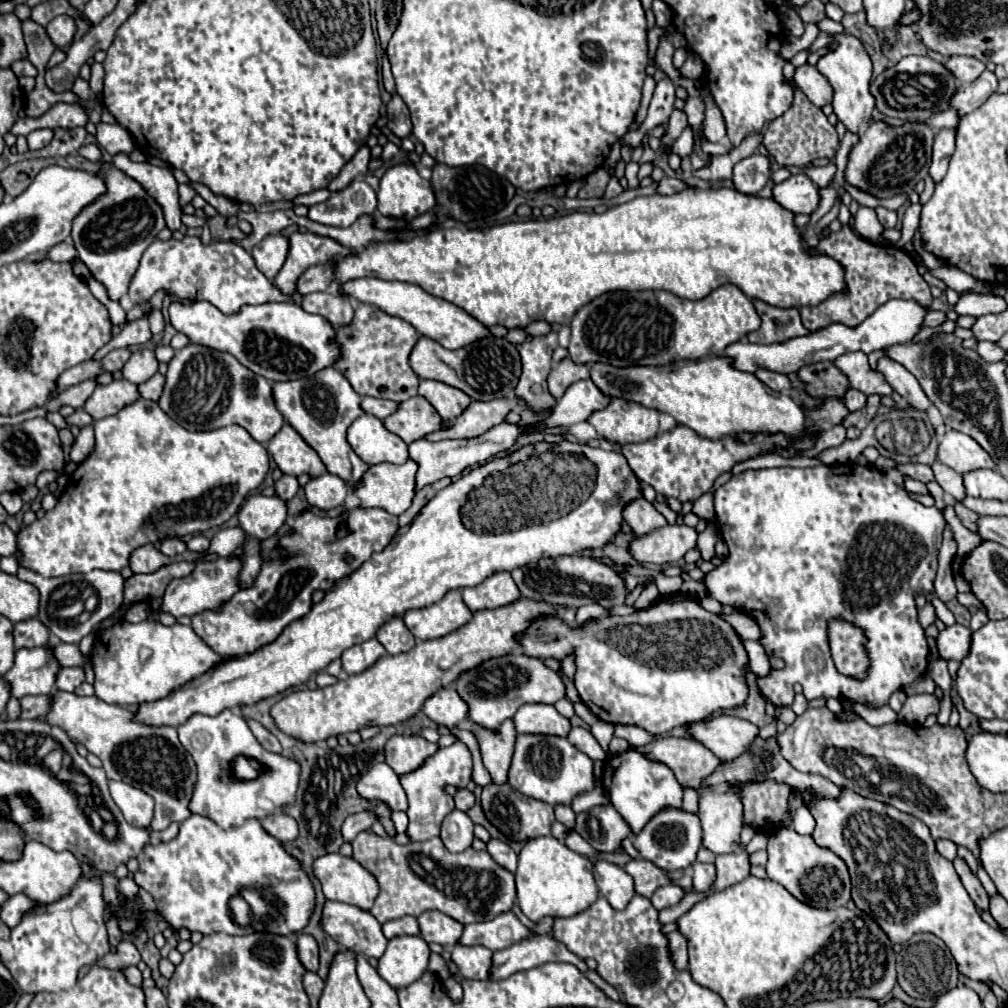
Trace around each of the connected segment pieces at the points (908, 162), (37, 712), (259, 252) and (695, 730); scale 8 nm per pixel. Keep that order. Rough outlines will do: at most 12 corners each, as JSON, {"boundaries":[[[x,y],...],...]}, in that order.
{"boundaries":[[[874,121],[846,181],[874,197],[908,195],[928,175],[934,131]],[[52,695],[24,697],[22,717],[36,719],[48,713]],[[264,237],[252,257],[268,279],[286,261],[288,237]],[[732,715],[692,723],[690,735],[722,761],[748,753],[758,727]]]}

